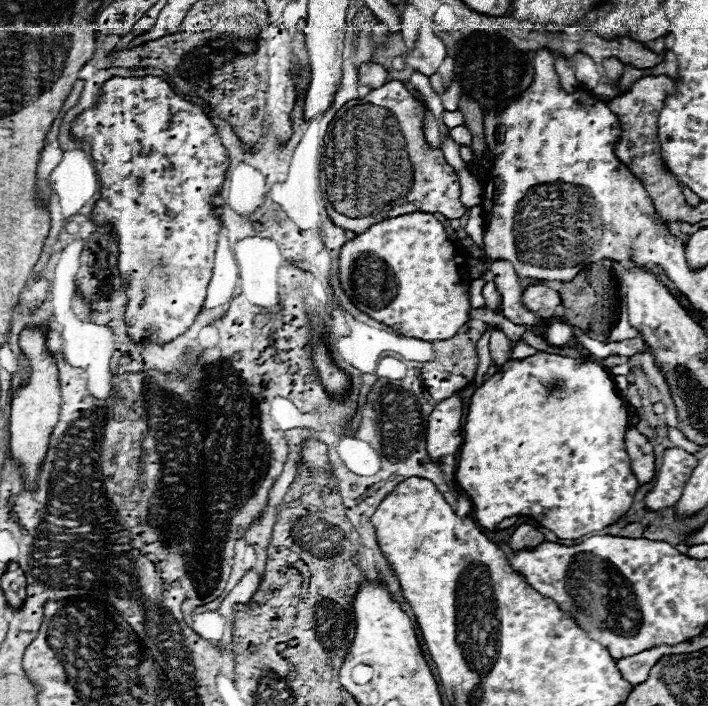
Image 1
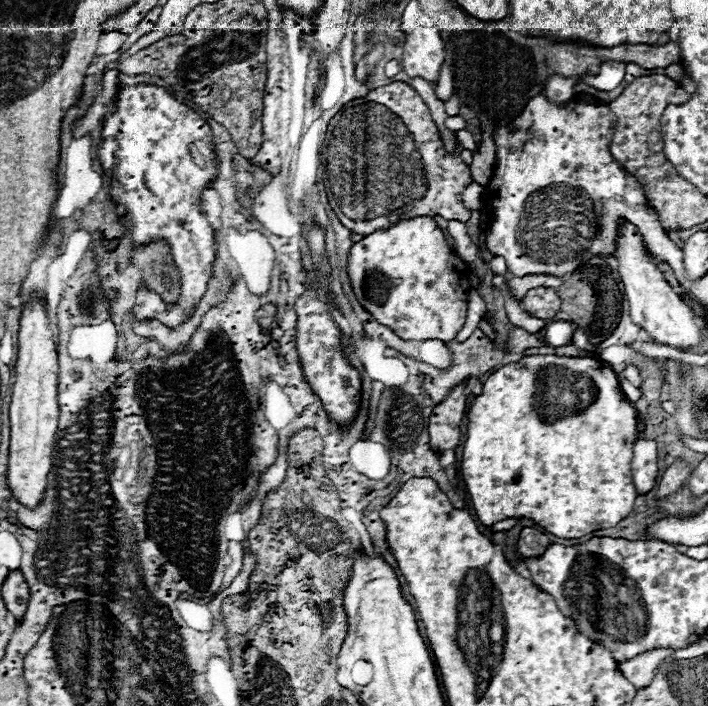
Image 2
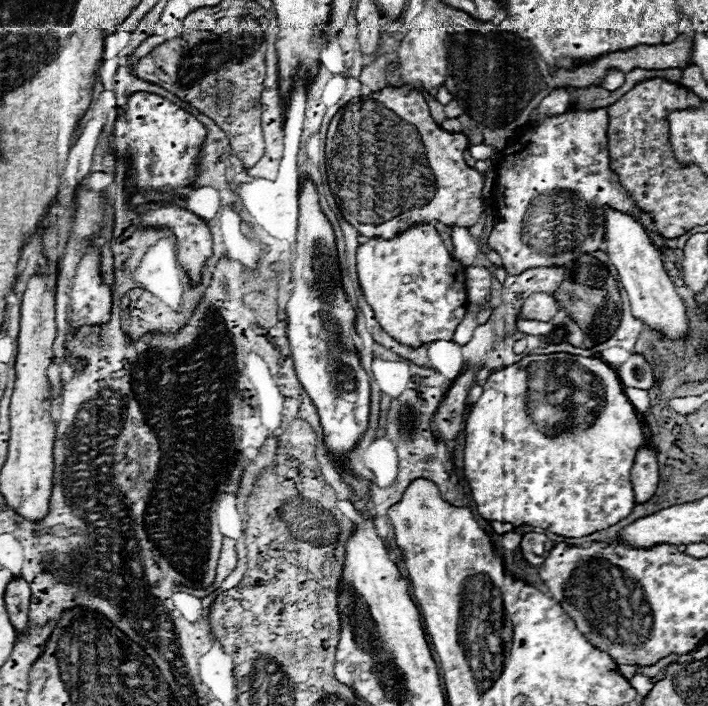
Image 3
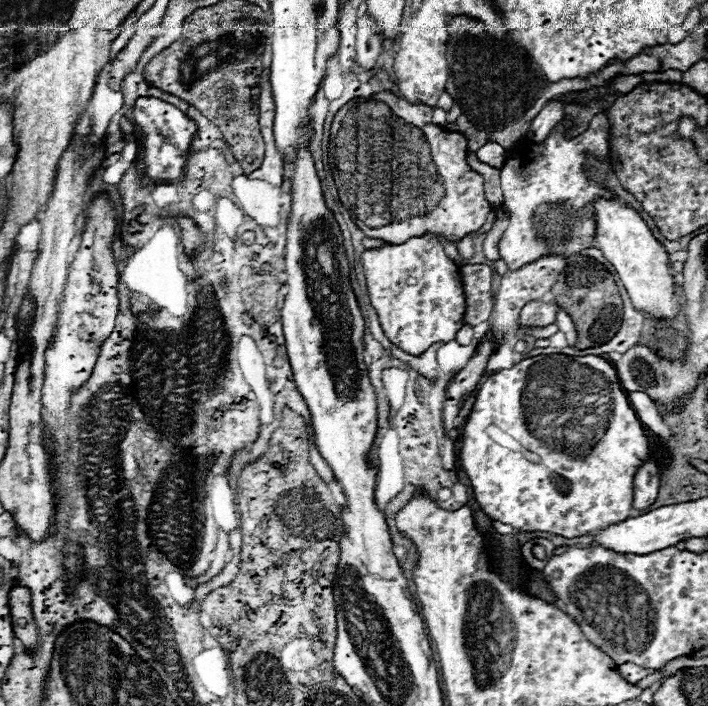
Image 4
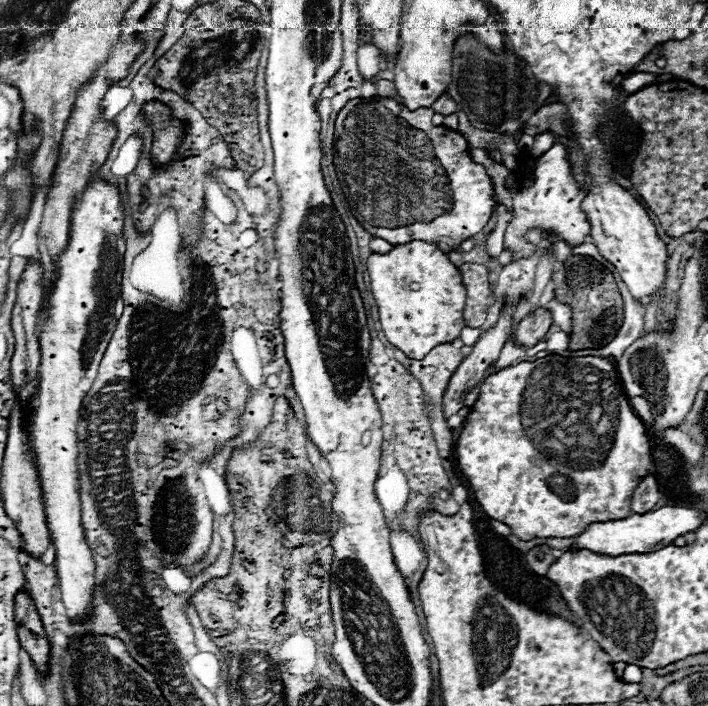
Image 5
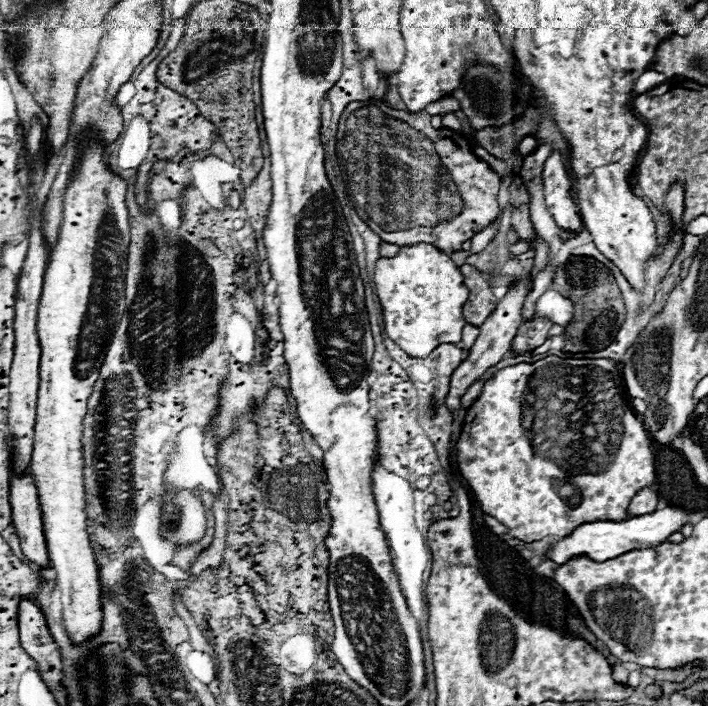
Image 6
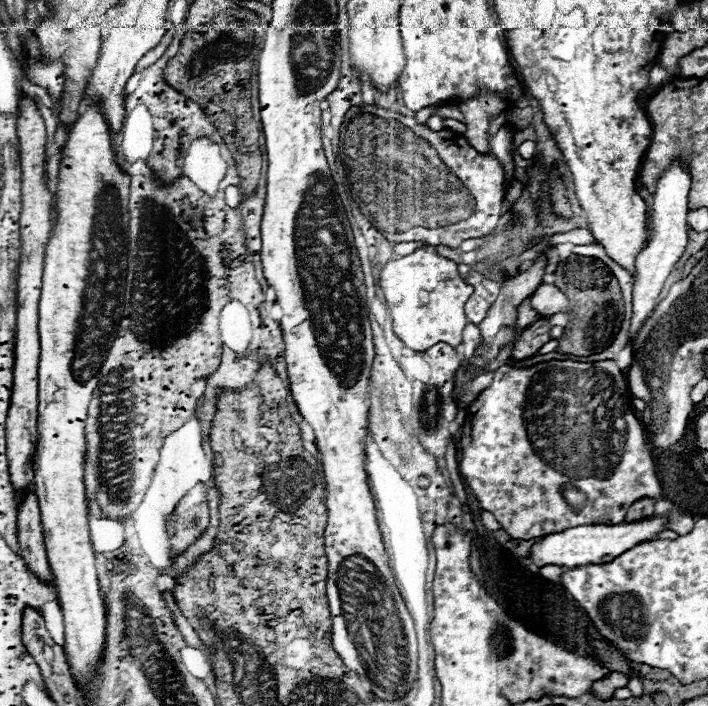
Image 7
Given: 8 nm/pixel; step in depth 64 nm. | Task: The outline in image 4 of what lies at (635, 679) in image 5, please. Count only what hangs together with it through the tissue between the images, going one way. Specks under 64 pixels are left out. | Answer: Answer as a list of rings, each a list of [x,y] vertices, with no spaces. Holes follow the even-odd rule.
[[[625,663],[618,666],[618,672],[625,680],[635,684],[639,680],[646,677],[648,674],[652,674],[654,670],[642,668],[632,663]]]

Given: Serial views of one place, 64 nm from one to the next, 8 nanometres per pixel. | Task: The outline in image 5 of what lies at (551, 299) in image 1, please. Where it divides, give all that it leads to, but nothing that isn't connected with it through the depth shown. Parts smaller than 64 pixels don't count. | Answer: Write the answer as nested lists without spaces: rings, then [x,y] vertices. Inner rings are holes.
[[[536,308],[534,312],[526,314],[520,322],[518,322],[518,330],[516,330],[516,340],[524,346],[534,346],[536,342],[544,340],[544,334],[548,332],[548,328],[552,326],[552,314],[550,310],[544,308]]]

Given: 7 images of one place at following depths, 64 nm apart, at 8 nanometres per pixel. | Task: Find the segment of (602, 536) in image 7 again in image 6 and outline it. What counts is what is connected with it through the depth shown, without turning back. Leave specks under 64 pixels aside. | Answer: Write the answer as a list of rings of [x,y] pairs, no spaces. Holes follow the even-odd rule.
[[[670,506],[656,510],[652,514],[632,516],[622,522],[588,522],[588,524],[582,524],[580,528],[576,528],[576,532],[572,532],[572,536],[564,536],[554,548],[548,548],[546,554],[556,564],[562,564],[570,556],[578,556],[578,554],[588,554],[588,556],[592,556],[592,560],[602,562],[602,560],[610,560],[610,558],[616,558],[616,556],[632,552],[632,550],[656,548],[658,544],[666,542],[670,534],[680,532],[680,528],[688,522],[690,522],[690,514],[686,510],[670,508]]]

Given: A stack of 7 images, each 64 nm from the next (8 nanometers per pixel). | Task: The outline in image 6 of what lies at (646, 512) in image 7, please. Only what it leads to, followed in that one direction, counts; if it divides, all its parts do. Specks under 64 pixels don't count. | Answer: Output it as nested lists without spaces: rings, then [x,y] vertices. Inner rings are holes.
[[[642,488],[630,502],[628,506],[628,514],[630,516],[642,516],[644,512],[654,512],[658,504],[658,494],[652,488]]]

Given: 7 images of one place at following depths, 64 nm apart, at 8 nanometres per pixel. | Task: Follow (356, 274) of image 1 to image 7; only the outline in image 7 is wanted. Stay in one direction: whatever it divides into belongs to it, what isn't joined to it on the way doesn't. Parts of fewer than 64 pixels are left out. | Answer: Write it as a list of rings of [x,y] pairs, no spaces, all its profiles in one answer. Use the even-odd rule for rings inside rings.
[[[424,244],[408,256],[386,262],[380,270],[378,286],[392,316],[392,330],[410,350],[426,352],[438,342],[456,348],[462,342],[462,330],[468,324],[464,304],[474,288],[460,278],[456,262],[440,256],[434,246]]]

